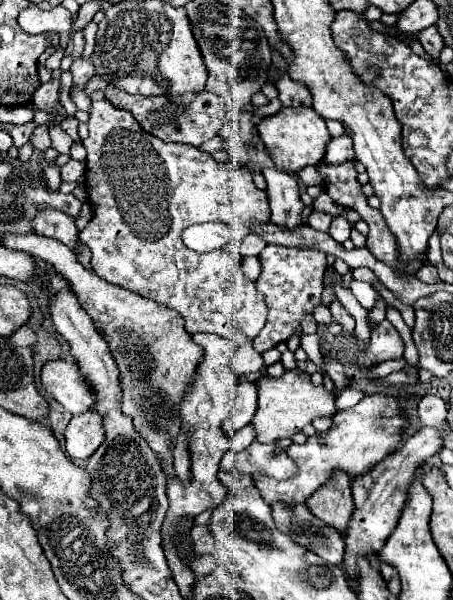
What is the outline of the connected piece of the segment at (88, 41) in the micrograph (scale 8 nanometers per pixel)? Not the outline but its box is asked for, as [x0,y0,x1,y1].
[83,21,97,59]

